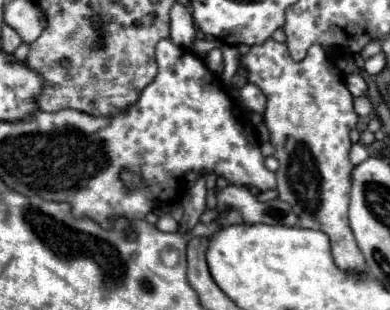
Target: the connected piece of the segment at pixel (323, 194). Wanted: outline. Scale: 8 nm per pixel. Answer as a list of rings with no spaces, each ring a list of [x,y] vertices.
[[[269,38],[265,44],[251,46],[251,50],[241,58],[241,64],[247,70],[249,82],[257,84],[267,96],[265,124],[271,132],[275,158],[279,160],[279,170],[277,170],[279,200],[291,204],[293,212],[299,216],[299,226],[321,230],[329,236],[331,248],[333,248],[333,260],[343,272],[355,274],[355,276],[365,274],[367,264],[363,260],[363,252],[359,252],[359,246],[355,244],[353,232],[349,228],[349,218],[347,218],[347,204],[349,204],[349,190],[351,190],[349,174],[353,170],[347,158],[351,148],[349,130],[355,128],[357,114],[353,112],[353,96],[347,90],[343,76],[329,66],[325,50],[321,46],[311,46],[307,52],[307,58],[303,62],[295,62],[289,56],[287,46],[283,42],[275,42],[273,38]]]

